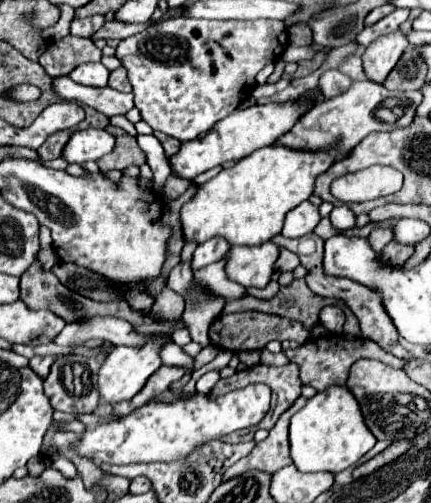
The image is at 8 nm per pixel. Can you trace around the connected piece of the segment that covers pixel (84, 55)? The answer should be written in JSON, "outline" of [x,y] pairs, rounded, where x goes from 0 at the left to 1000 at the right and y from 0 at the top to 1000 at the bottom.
{"outline":[[[153,72],[121,83],[88,123],[116,155],[130,155],[158,151],[172,131],[186,131],[195,123],[230,123],[234,115],[237,101],[218,91],[218,83],[200,76]]]}

